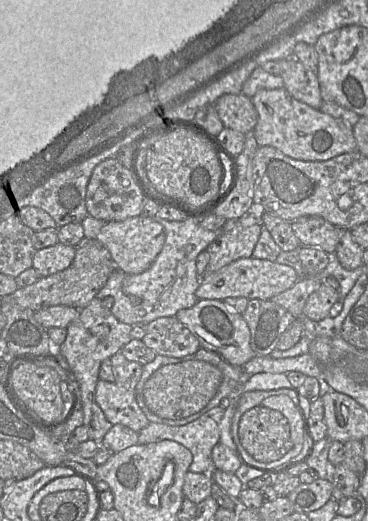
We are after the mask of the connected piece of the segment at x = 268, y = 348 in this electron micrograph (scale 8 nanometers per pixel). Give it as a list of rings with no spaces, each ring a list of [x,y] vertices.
[[[249,299],[242,315],[249,327],[250,345],[255,356],[269,356],[296,319],[272,300],[260,299]]]

